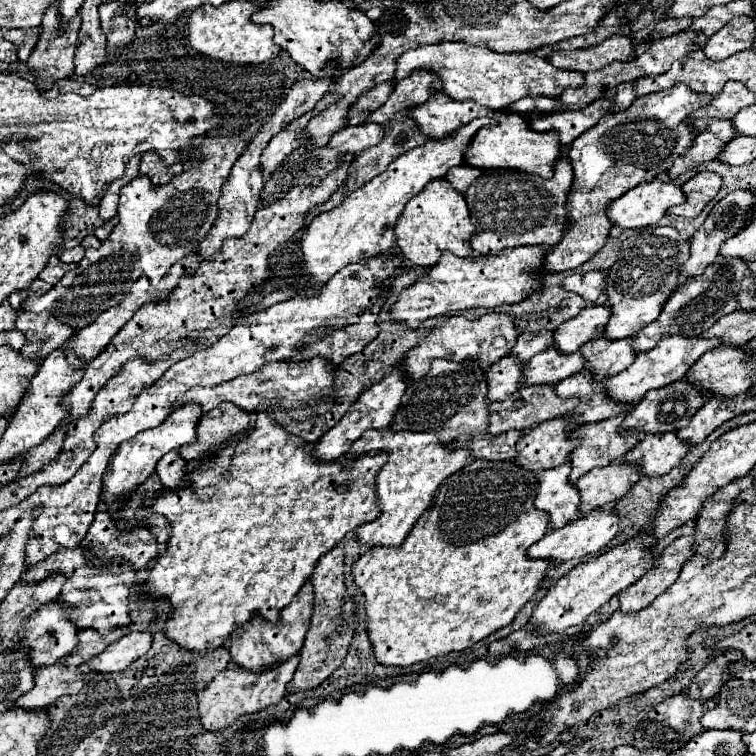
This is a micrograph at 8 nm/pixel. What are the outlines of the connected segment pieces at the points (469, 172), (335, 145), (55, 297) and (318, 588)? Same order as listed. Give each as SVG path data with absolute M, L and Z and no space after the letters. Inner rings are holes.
M457 165L455 169L451 169L445 179L453 185L453 189L457 189L459 193L465 193L469 189L469 185L481 175L481 169L471 167L471 165Z
M367 121L365 125L345 127L339 133L335 133L333 139L329 141L329 147L335 149L337 153L351 151L351 153L359 155L361 151L365 151L373 145L379 145L379 141L383 141L383 133L385 133L383 125Z
M205 137L205 143L201 147L203 161L197 163L195 167L191 167L189 171L177 175L169 185L151 187L149 177L137 177L131 183L127 183L121 189L121 201L119 201L121 221L111 231L111 235L103 241L103 245L99 249L87 249L85 257L79 261L77 269L65 273L63 279L45 295L25 299L23 309L33 311L33 313L51 311L59 321L67 323L69 327L83 329L83 327L91 325L91 321L95 321L103 311L117 305L117 301L121 301L127 295L127 289L141 275L147 275L149 281L153 285L157 285L173 263L177 263L187 253L195 253L195 249L199 247L199 243L203 241L203 237L211 229L211 225L217 217L217 199L221 195L221 187L223 187L233 163L243 153L245 145L247 143L237 139L237 137Z
M337 545L335 549L331 549L317 561L311 573L311 585L315 593L315 609L311 617L311 627L305 637L305 645L299 655L301 661L295 671L295 677L287 685L287 693L299 693L299 691L319 687L343 663L347 655L347 647L353 637L353 629L355 629L353 601L343 583L343 547L341 545Z

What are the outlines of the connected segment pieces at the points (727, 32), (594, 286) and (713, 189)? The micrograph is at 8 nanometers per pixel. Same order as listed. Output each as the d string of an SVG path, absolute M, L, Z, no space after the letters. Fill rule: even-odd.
M737 17L731 25L725 25L719 33L715 33L707 47L703 49L711 61L723 61L739 51L751 49L755 41L755 21L749 17Z
M575 273L575 275L569 275L563 285L565 289L571 289L575 291L577 295L583 297L585 305L593 305L599 295L605 291L605 277L607 273Z
M701 171L683 185L687 201L683 205L671 207L669 213L683 217L697 217L703 211L703 207L717 195L719 189L721 189L721 177L711 171Z

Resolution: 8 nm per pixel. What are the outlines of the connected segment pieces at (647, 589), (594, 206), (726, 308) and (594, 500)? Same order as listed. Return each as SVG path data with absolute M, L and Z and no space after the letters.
M693 535L679 537L661 555L657 555L653 569L645 573L637 583L619 593L621 611L623 613L641 611L655 597L665 593L667 587L677 581L683 563L695 555L695 551L691 549L693 543L695 543Z
M687 85L675 89L637 97L629 109L609 113L595 129L589 129L577 137L571 145L569 159L573 165L575 181L567 199L571 211L571 225L559 245L545 257L545 273L561 273L575 269L577 265L591 259L607 241L611 221L607 217L607 205L637 187L641 181L651 181L661 173L667 173L673 159L683 157L693 145L697 131L691 127L689 117L711 103L715 95L697 95Z
M715 261L705 269L703 275L693 277L687 281L687 285L681 285L663 307L663 313L653 321L651 325L639 329L633 339L633 351L635 353L647 353L651 351L659 339L669 335L681 335L681 337L697 337L705 329L709 329L713 323L717 323L723 315L733 313L737 309L737 293L741 289L741 281L747 277L747 265L743 261Z
M615 461L615 465L607 465L607 469L593 469L591 473L583 475L575 483L581 495L579 517L585 517L609 503L615 503L639 479L641 477L635 465L623 465L623 461Z

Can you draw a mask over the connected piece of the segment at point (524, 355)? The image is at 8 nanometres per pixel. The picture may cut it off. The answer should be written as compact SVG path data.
M521 333L509 355L513 355L521 363L527 363L533 355L547 349L551 341L553 341L553 333L539 333L539 337L535 337L533 333Z

